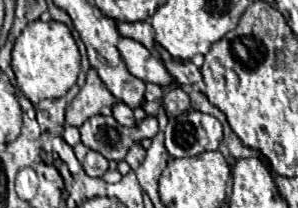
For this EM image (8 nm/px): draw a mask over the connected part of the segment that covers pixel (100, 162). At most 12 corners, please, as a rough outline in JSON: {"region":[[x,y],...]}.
{"region":[[89,150],[83,170],[89,176],[107,172],[107,158]]}

